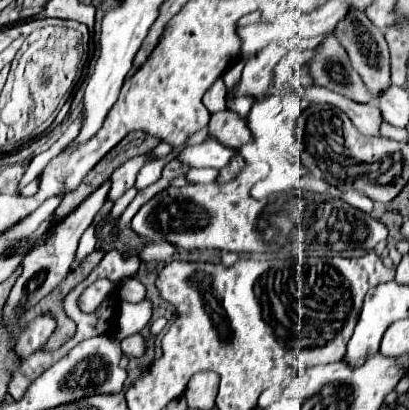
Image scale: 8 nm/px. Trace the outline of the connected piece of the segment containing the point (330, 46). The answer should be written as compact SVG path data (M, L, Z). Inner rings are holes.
M335 36L327 38L319 46L315 58L309 64L309 72L317 86L337 92L353 102L367 104L373 100L371 94L365 90L361 76L357 76L357 72L353 70L345 48Z

